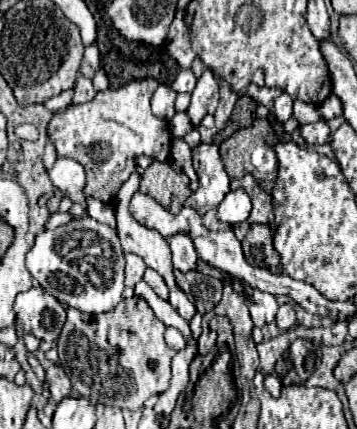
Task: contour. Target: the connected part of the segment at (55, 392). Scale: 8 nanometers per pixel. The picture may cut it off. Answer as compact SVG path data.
M53 364L47 368L47 382L49 382L49 390L51 390L51 396L55 398L55 402L61 402L61 398L67 398L69 394L73 394L73 386L71 386L65 370L61 370L59 364Z

